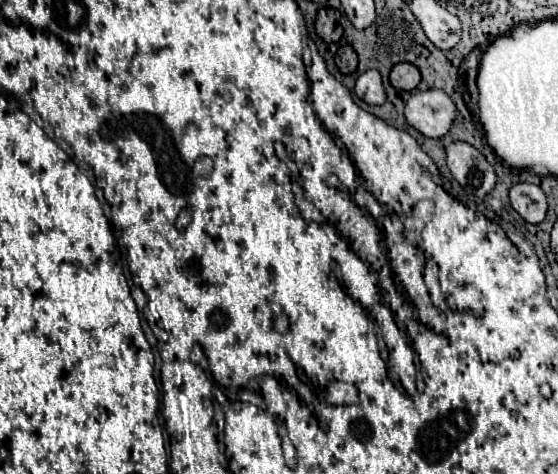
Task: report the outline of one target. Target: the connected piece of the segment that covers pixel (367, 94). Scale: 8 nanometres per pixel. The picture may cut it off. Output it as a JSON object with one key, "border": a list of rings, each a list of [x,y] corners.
{"border":[[[370,69],[370,71],[366,71],[358,77],[354,91],[368,105],[382,105],[386,101],[386,91],[384,91],[384,85],[382,85],[382,77],[374,69]]]}

